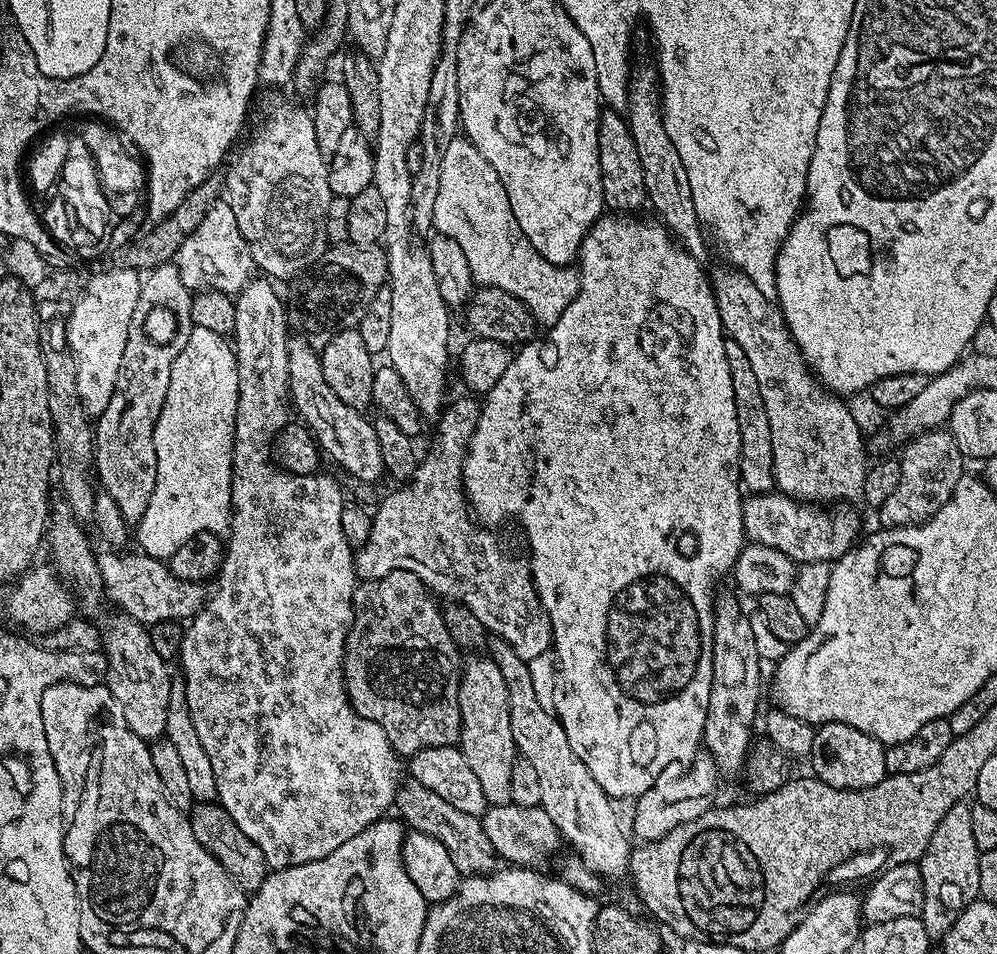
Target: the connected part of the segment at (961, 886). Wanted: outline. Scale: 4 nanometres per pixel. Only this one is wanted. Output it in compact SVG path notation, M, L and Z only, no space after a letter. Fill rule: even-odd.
M961 802L946 810L942 822L938 822L925 848L924 855L918 861L925 898L922 919L926 930L936 938L943 937L951 927L953 917L950 914L960 913L980 896L981 849L974 842L972 808L966 805L967 803Z

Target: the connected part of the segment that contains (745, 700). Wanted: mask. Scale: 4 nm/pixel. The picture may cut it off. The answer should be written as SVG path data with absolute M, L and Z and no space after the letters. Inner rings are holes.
M743 607L736 611L736 616L712 614L712 685L702 742L720 770L743 769L753 739L752 723L756 720L756 703L760 700L760 688L756 683L760 680L762 661L754 646L754 636L750 634L748 617Z

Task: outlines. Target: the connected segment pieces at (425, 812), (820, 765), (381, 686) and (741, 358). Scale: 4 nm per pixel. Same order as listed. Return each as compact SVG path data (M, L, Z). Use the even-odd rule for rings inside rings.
M408 778L396 789L395 807L400 807L404 815L403 821L408 828L417 832L424 832L426 835L439 837L442 846L452 855L454 866L460 874L471 874L473 876L486 876L501 867L501 857L497 856L492 849L490 838L486 838L484 826L479 816L471 816L456 809L440 798L432 789L428 789L420 781ZM407 821L407 822L406 822Z
M842 722L821 724L813 731L813 744L810 763L815 779L826 782L835 788L869 788L884 779L886 762L885 745L879 744L872 734L862 734L854 726Z
M396 569L393 572L380 577L377 580L366 580L357 583L351 597L352 616L346 628L346 639L344 641L344 651L342 653L342 688L346 693L346 699L352 705L358 716L366 718L370 722L378 722L382 730L388 736L389 741L408 740L416 732L417 745L431 746L434 744L455 745L460 738L460 711L458 710L457 690L459 688L459 673L457 657L452 657L453 645L448 637L447 626L444 624L444 614L441 609L426 596L425 587L421 580L412 572L404 569Z
M725 339L726 362L730 366L730 382L734 386L734 406L738 418L738 434L740 435L740 479L743 487L751 493L769 493L774 486L772 471L774 470L774 454L771 452L769 419L766 418L765 403L762 402L761 387L757 376L746 358L746 353L738 346L738 342Z

